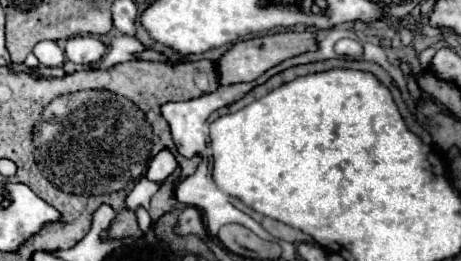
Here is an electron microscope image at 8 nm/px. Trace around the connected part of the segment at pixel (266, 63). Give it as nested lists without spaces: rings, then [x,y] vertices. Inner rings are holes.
[[[304,30],[304,32],[278,32],[270,36],[260,36],[252,40],[244,40],[234,44],[232,50],[228,50],[218,60],[218,72],[220,72],[220,84],[236,84],[236,82],[252,82],[258,76],[262,76],[266,70],[282,64],[288,58],[300,56],[304,52],[316,50],[316,32]]]

